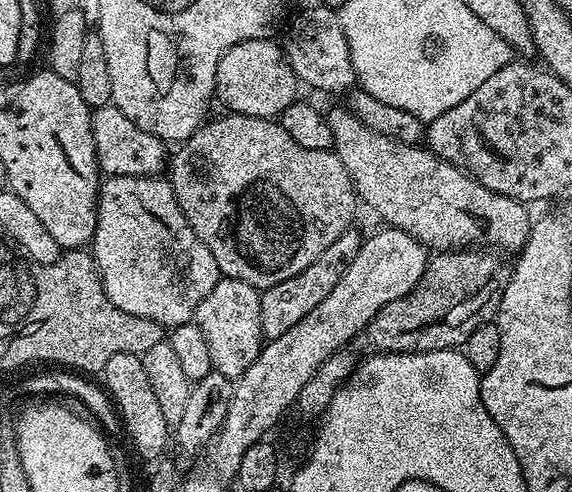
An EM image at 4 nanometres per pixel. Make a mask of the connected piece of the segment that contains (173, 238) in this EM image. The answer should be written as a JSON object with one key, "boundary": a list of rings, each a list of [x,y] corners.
{"boundary":[[[111,175],[98,192],[98,220],[92,240],[92,254],[102,274],[102,284],[114,307],[136,317],[148,317],[163,328],[179,327],[198,314],[200,301],[216,289],[220,272],[216,257],[196,237],[174,196],[169,178],[153,175]]]}

